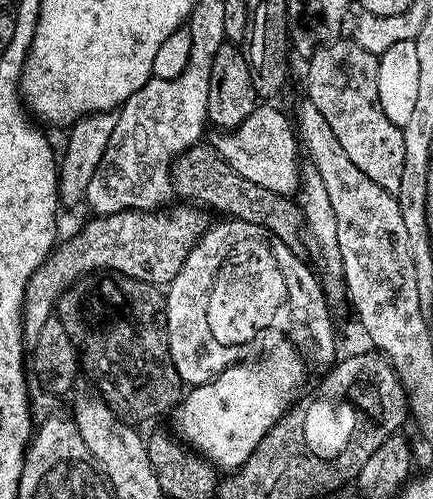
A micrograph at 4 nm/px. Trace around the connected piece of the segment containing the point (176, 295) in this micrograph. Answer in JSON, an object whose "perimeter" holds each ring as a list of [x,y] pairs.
{"perimeter":[[[225,217],[217,222],[221,223],[214,227],[212,224],[201,234],[199,241],[187,253],[187,261],[183,261],[179,273],[175,273],[164,292],[165,321],[171,321],[171,327],[165,327],[167,345],[171,361],[185,385],[210,383],[219,372],[232,366],[229,351],[224,351],[223,345],[211,333],[211,325],[207,325],[207,301],[225,258],[238,244],[256,239],[262,234],[259,225],[251,225],[247,221]]]}

